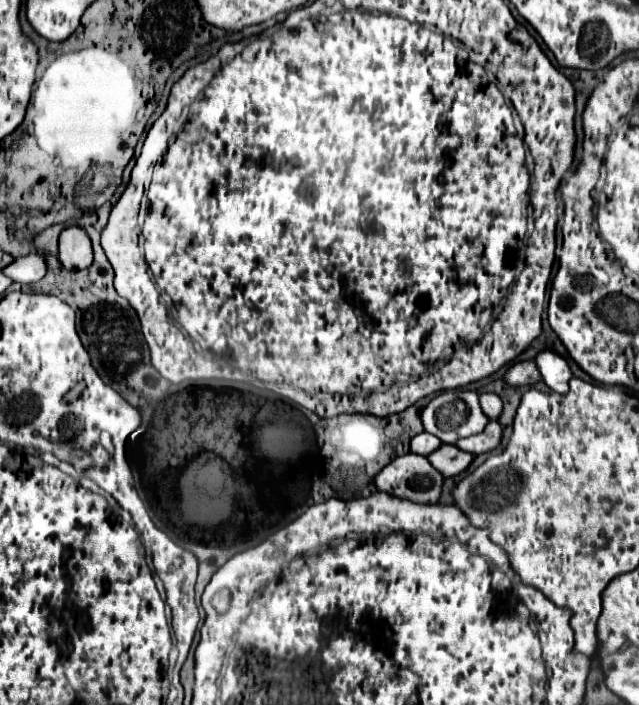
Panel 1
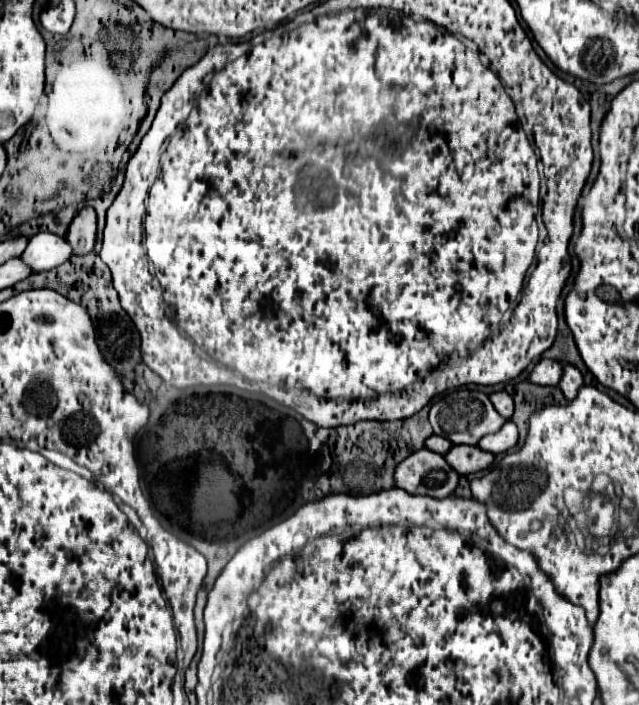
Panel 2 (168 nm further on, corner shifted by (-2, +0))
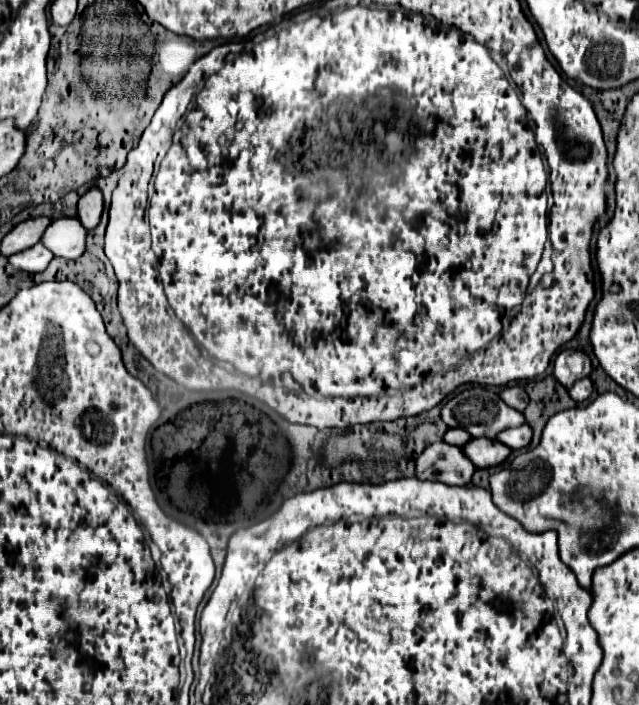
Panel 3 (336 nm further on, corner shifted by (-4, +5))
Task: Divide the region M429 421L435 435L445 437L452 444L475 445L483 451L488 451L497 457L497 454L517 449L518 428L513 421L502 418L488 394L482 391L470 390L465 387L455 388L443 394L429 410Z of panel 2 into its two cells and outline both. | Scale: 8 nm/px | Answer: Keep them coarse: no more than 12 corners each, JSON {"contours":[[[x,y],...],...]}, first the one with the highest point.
{"contours":[[[445,392],[429,411],[433,433],[478,446],[509,421],[488,394]],[[509,420],[478,446],[497,454],[517,449],[518,428]]]}

